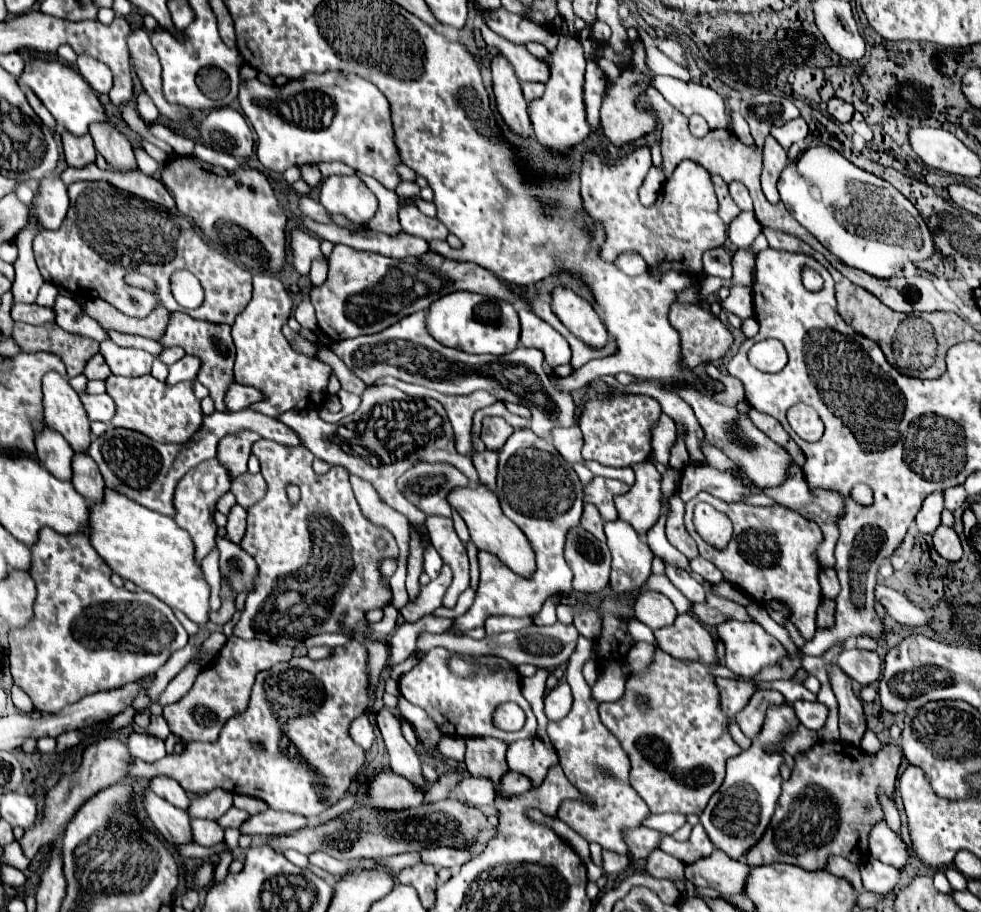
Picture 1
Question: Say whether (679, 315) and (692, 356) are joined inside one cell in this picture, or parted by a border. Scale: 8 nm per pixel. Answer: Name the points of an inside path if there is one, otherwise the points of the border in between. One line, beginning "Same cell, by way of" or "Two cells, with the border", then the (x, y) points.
Same cell, by way of (685, 346)

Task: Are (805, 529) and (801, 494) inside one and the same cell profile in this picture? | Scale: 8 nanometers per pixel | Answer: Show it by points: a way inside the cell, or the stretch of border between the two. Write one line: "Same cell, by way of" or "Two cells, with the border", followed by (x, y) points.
Two cells, with the border (778, 505), (786, 506), (791, 510), (800, 512), (803, 516), (809, 517), (811, 520), (817, 521), (824, 536), (824, 542), (820, 545), (817, 555)

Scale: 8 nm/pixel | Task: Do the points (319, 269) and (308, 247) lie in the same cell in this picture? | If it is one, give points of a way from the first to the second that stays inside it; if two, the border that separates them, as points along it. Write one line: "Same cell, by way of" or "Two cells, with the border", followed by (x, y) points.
Two cells, with the border (309, 275), (312, 263), (314, 261), (322, 260), (328, 263)

